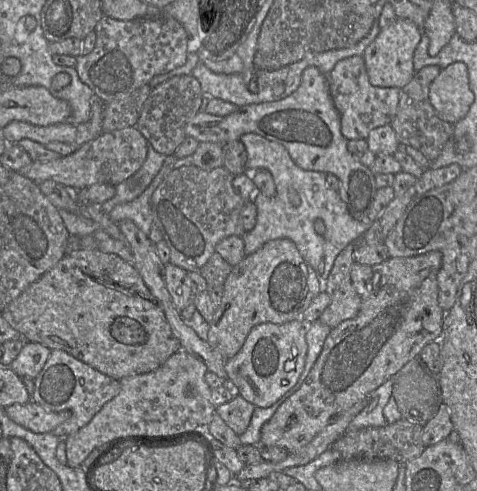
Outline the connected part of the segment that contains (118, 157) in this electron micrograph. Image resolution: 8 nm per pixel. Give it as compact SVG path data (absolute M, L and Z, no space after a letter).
M127 127L112 132L102 132L96 138L77 147L67 156L45 162L32 162L24 171L19 171L30 180L39 183L52 180L72 192L94 184L118 185L135 174L147 156L147 140L136 127Z

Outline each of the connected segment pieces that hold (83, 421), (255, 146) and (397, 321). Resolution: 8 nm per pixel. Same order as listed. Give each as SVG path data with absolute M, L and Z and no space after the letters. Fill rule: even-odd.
M51 350L34 381L31 401L51 412L69 410L72 415L51 433L65 439L84 427L120 391L120 380L111 378L62 350Z
M257 133L243 134L239 139L247 151L246 172L252 173L259 169L266 169L273 177L276 194L267 197L260 192L255 192L252 201L257 208L256 224L254 228L242 236L246 255L260 249L270 240L287 238L291 240L303 259L314 269L320 280L325 281L333 267L337 255L350 243L356 242L370 227L373 221L361 222L354 219L348 212L345 202L338 193L331 189L326 181L326 173L308 171L298 167L292 160L287 149L279 144L264 138ZM320 219L325 225L325 232L320 235L313 227L314 221Z
M442 253L389 258L372 266L374 289L358 314L332 328L305 381L261 429L260 447L277 446L294 454L335 417L365 399L443 332L445 312L438 303L437 274Z

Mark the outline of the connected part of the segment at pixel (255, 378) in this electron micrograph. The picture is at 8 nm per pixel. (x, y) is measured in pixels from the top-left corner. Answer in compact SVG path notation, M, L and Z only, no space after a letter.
M302 320L254 326L241 350L226 360L229 385L256 407L272 406L298 382L304 370L308 350L305 335L306 326Z

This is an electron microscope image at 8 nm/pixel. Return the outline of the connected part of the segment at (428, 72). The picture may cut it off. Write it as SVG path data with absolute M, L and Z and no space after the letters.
M426 66L415 73L412 80L401 89L397 113L390 123L400 144L417 149L430 162L440 155L454 131L453 124L437 116L429 100L430 85L441 70L438 66Z

